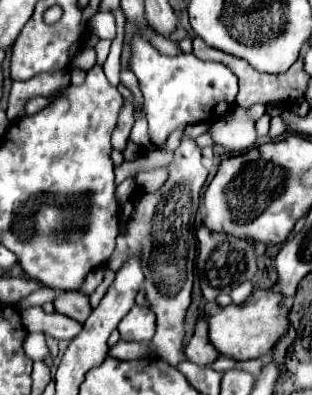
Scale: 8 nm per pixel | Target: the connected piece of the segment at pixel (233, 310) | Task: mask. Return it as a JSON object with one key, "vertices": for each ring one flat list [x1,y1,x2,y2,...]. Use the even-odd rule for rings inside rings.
{"vertices":[[253,290,253,294,243,304,225,306,207,318,209,340,221,356,229,356,233,360,251,360,265,356,287,332,287,312,289,308,283,306,283,298,277,292]]}

